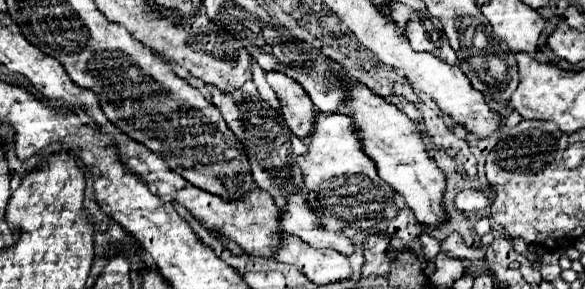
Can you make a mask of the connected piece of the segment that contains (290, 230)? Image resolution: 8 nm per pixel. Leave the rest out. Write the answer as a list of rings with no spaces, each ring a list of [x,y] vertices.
[[[288,196],[288,210],[282,212],[282,226],[286,234],[298,236],[312,248],[332,248],[344,256],[354,252],[354,242],[350,238],[346,238],[342,232],[334,234],[322,228],[318,216],[312,212],[304,196]]]

